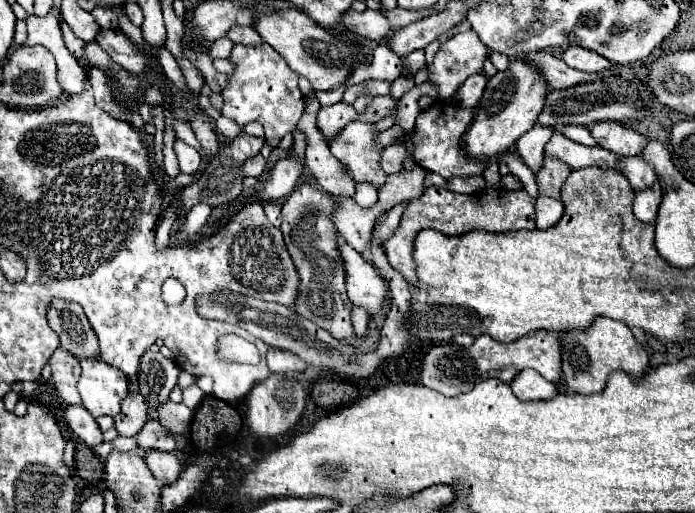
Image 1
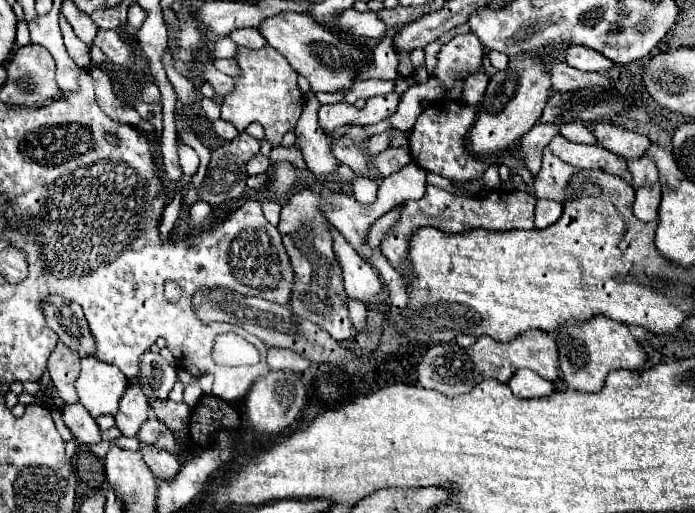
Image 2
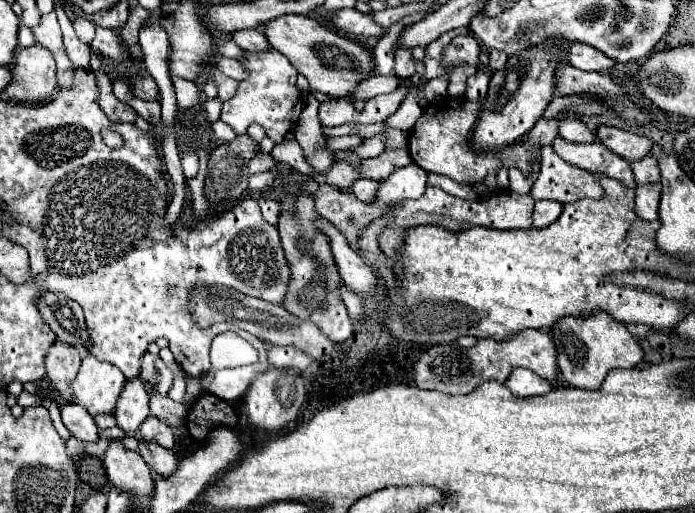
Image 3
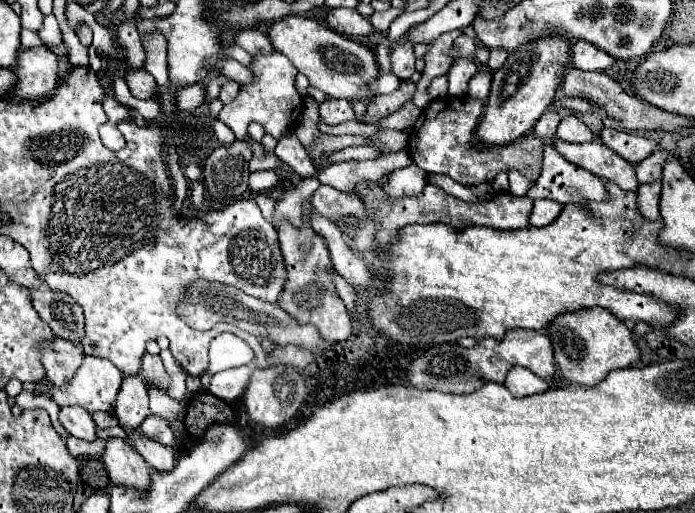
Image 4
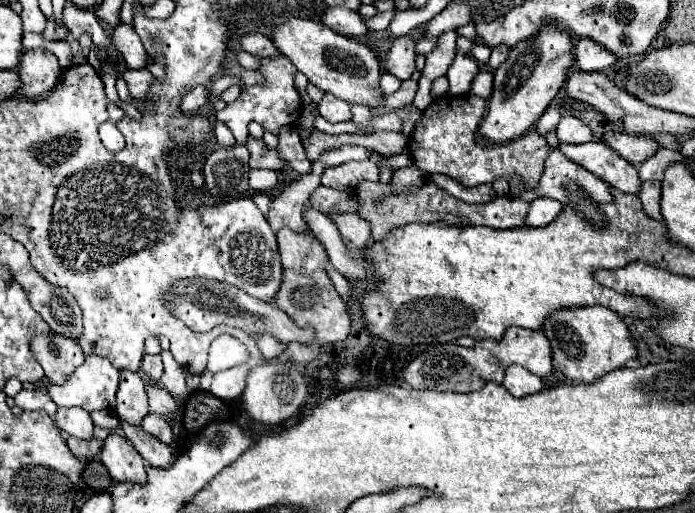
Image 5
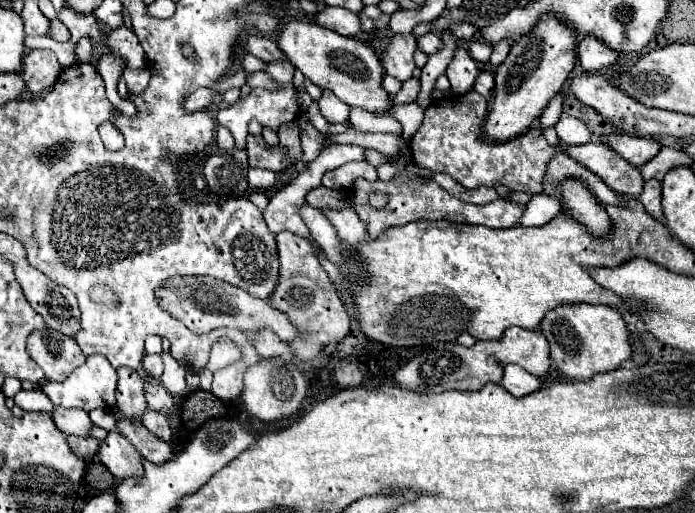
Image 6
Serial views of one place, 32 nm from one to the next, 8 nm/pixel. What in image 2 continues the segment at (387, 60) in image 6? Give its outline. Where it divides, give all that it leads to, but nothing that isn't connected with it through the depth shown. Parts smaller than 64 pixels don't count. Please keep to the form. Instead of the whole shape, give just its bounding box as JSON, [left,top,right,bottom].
[398,52,414,76]

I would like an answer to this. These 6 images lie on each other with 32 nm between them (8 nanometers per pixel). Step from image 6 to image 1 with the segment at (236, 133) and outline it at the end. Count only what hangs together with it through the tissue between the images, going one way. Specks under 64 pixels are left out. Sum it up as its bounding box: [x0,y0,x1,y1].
[222,44,306,148]

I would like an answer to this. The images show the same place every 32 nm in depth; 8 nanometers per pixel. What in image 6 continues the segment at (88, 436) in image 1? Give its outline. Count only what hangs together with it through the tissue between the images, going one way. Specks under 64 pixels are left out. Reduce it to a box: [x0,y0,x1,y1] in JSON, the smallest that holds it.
[52,406,92,436]

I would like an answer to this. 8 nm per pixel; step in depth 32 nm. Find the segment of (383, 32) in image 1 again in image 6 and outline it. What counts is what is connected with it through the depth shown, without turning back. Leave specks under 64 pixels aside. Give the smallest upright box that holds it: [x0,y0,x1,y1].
[314,8,362,36]

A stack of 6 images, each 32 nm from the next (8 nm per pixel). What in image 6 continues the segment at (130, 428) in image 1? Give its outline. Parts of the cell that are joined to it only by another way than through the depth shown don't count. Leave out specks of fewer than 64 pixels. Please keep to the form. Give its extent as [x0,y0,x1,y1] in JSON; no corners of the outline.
[116,368,146,418]

